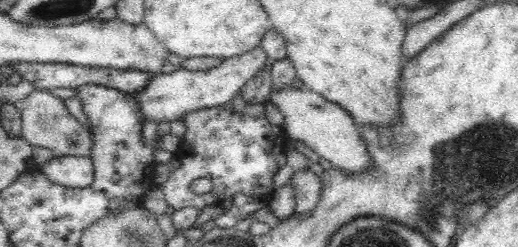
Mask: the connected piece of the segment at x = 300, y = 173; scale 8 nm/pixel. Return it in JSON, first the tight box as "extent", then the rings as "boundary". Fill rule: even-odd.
{"extent":[290,167,322,214],"boundary":[[[308,167],[297,170],[290,179],[294,185],[295,214],[310,214],[322,192],[322,179]]]}

